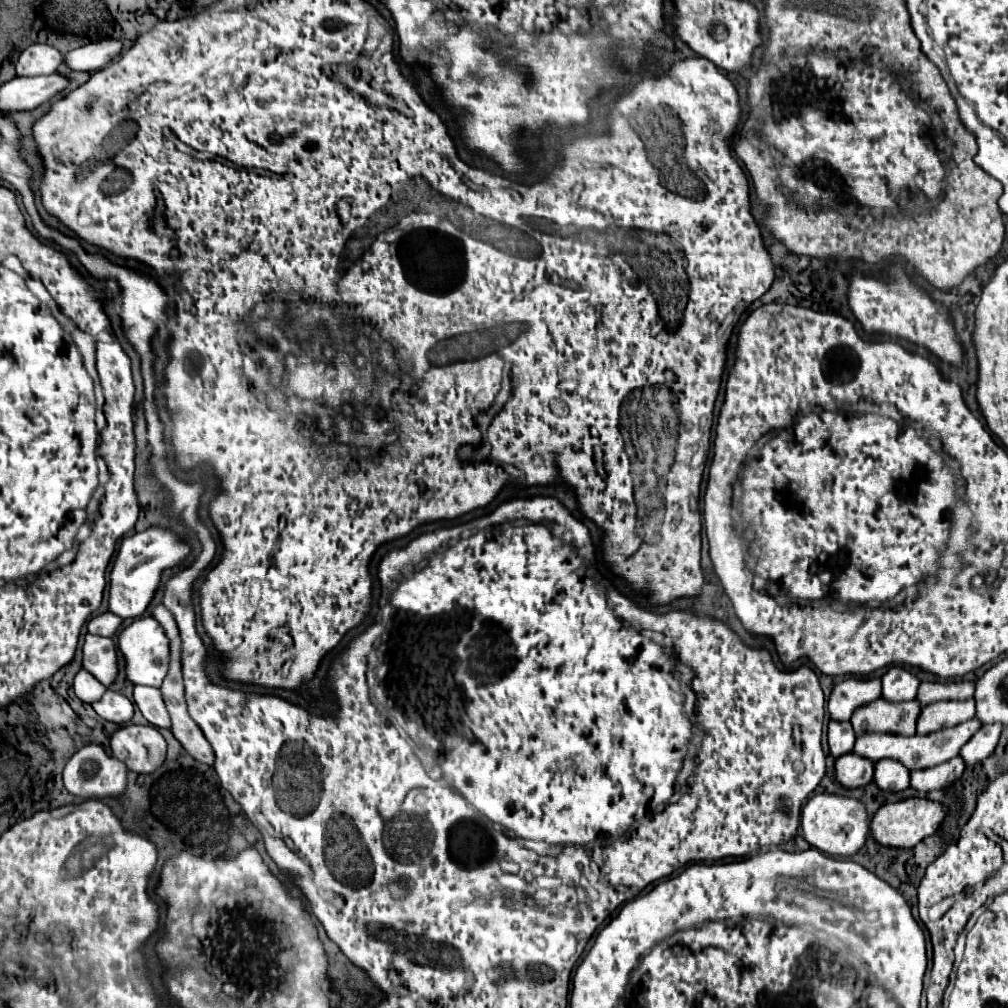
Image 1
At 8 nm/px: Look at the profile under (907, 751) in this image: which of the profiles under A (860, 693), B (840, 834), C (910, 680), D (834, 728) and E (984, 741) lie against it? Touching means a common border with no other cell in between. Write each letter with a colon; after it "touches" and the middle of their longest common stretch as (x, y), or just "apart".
A: apart
B: apart
C: apart
D: touches (854, 743)
E: touches (970, 738)

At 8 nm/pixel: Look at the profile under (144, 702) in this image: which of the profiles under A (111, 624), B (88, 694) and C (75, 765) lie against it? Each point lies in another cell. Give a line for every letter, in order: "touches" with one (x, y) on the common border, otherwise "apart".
A: apart
B: apart
C: apart

